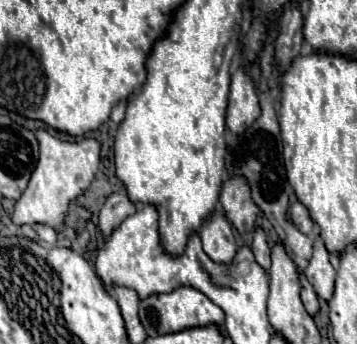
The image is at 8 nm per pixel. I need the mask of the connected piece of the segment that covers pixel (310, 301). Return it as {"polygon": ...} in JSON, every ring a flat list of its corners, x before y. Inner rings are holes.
{"polygon":[[301,278,301,286,303,286,303,288,301,288,301,300,303,300,307,312,309,312,311,316,315,316,315,314,319,312,319,298,317,298,313,286,311,286,305,278]]}

